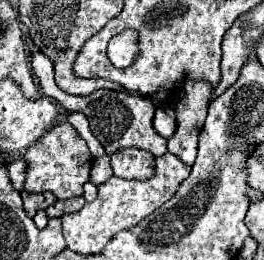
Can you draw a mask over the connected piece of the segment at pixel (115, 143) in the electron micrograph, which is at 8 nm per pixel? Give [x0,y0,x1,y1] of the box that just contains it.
[31,52,167,184]

